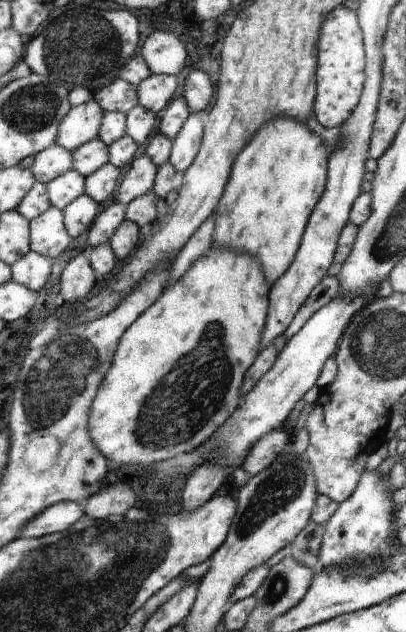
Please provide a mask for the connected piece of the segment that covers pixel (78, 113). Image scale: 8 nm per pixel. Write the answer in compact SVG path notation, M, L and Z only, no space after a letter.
M94 99L73 106L66 117L62 119L57 143L73 153L78 147L98 137L103 116L104 111L101 105Z

